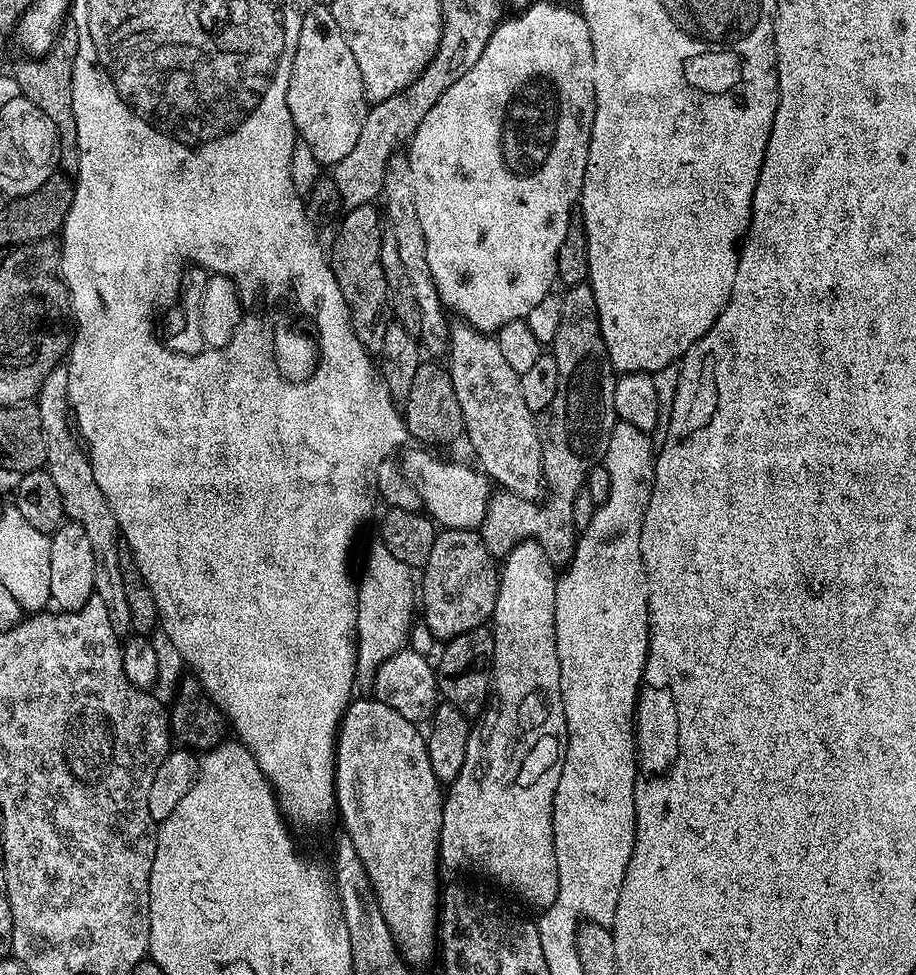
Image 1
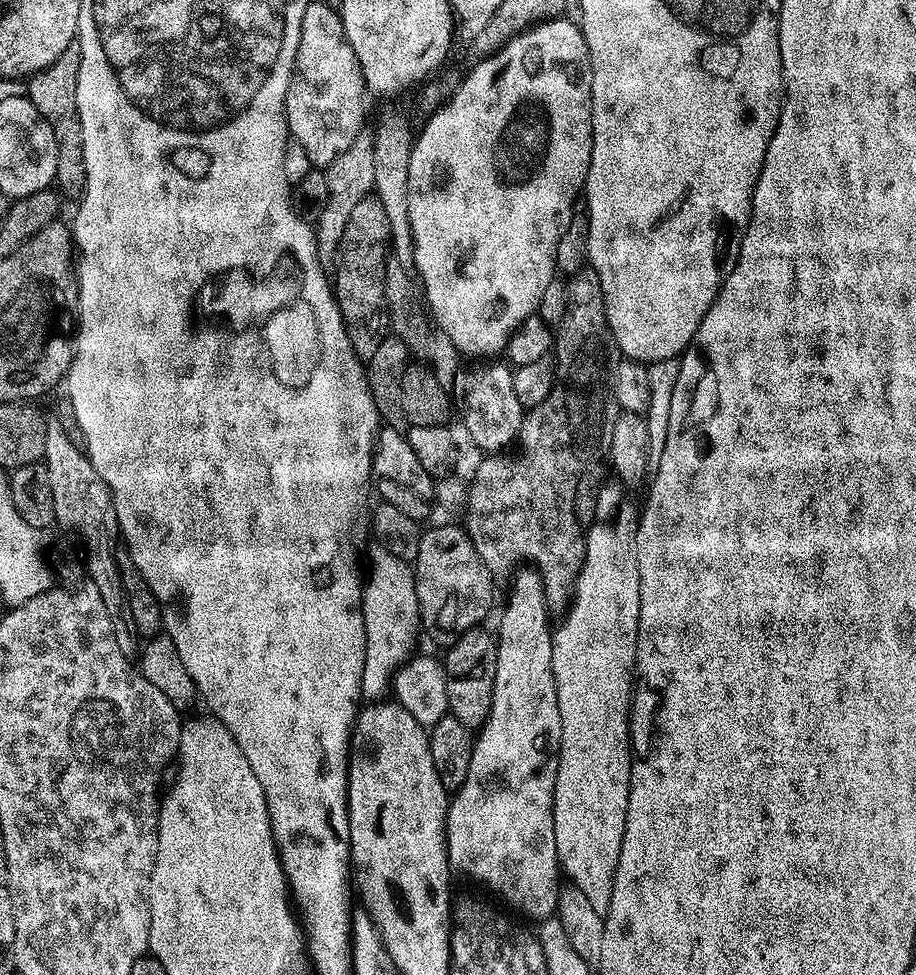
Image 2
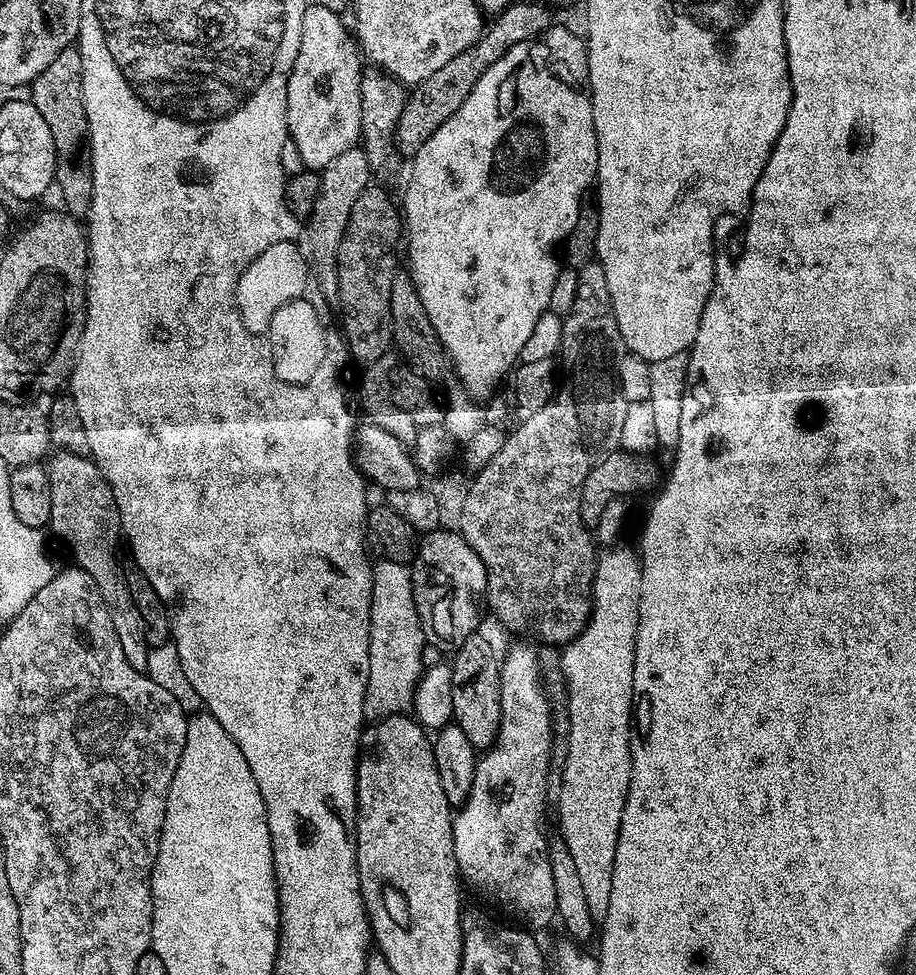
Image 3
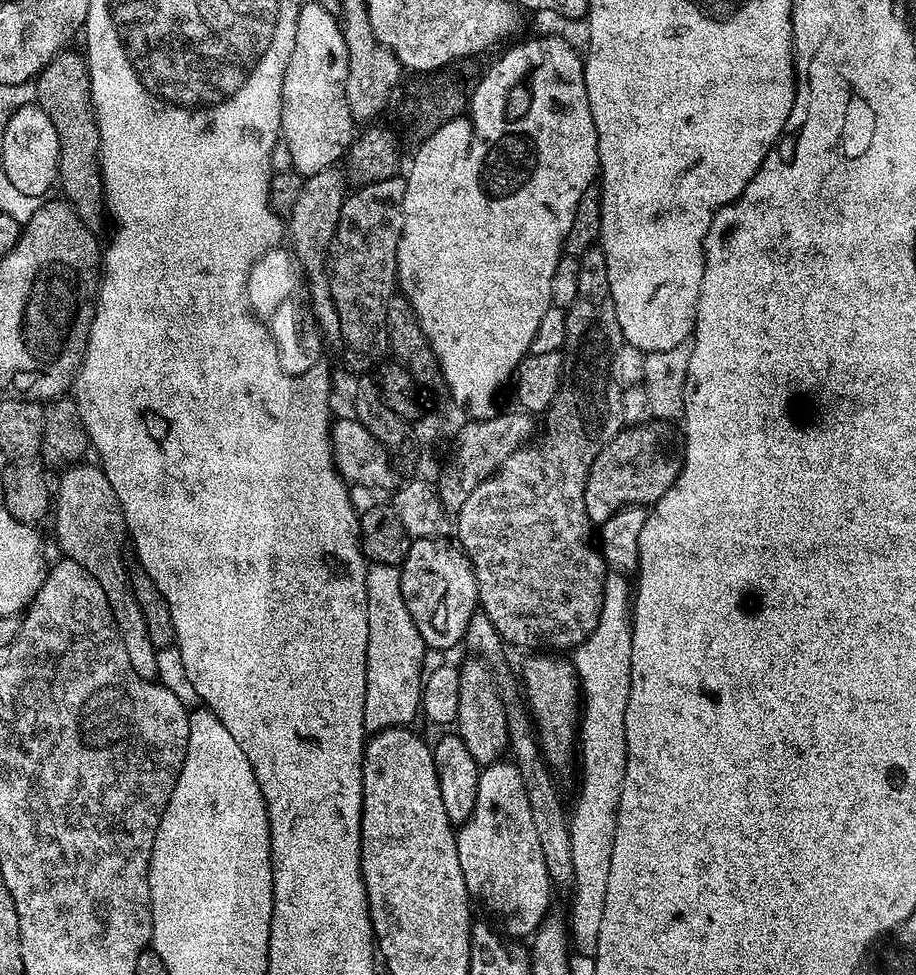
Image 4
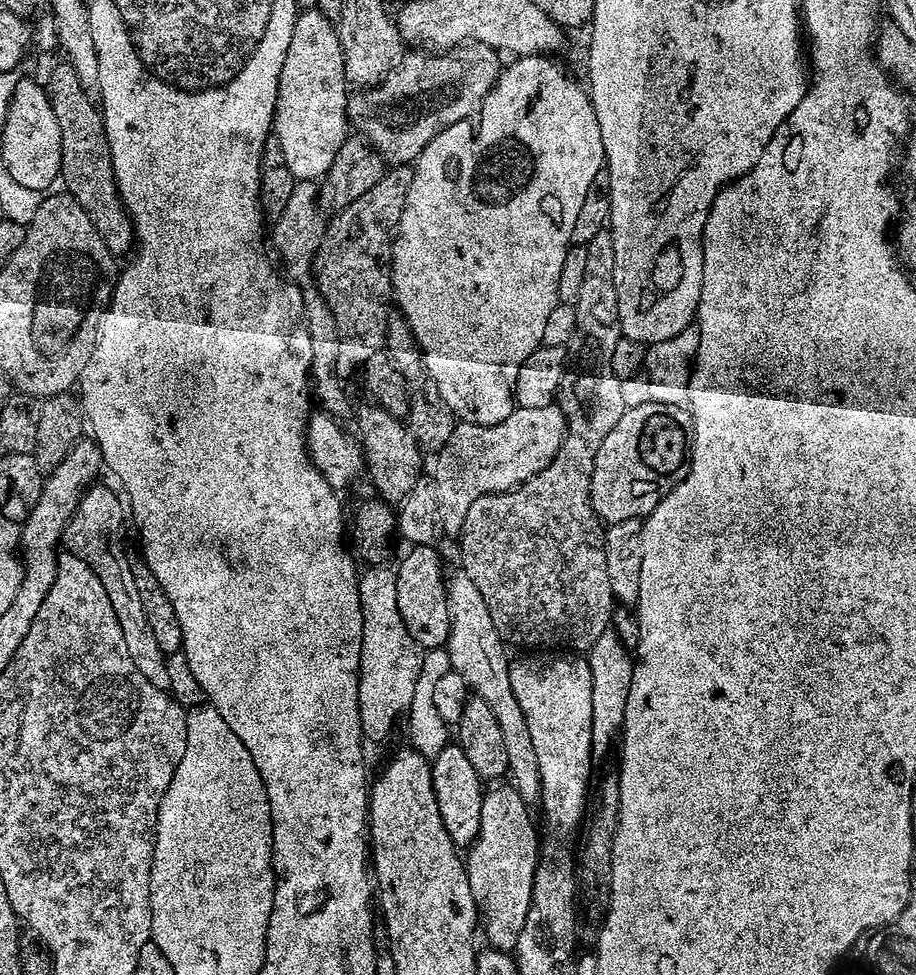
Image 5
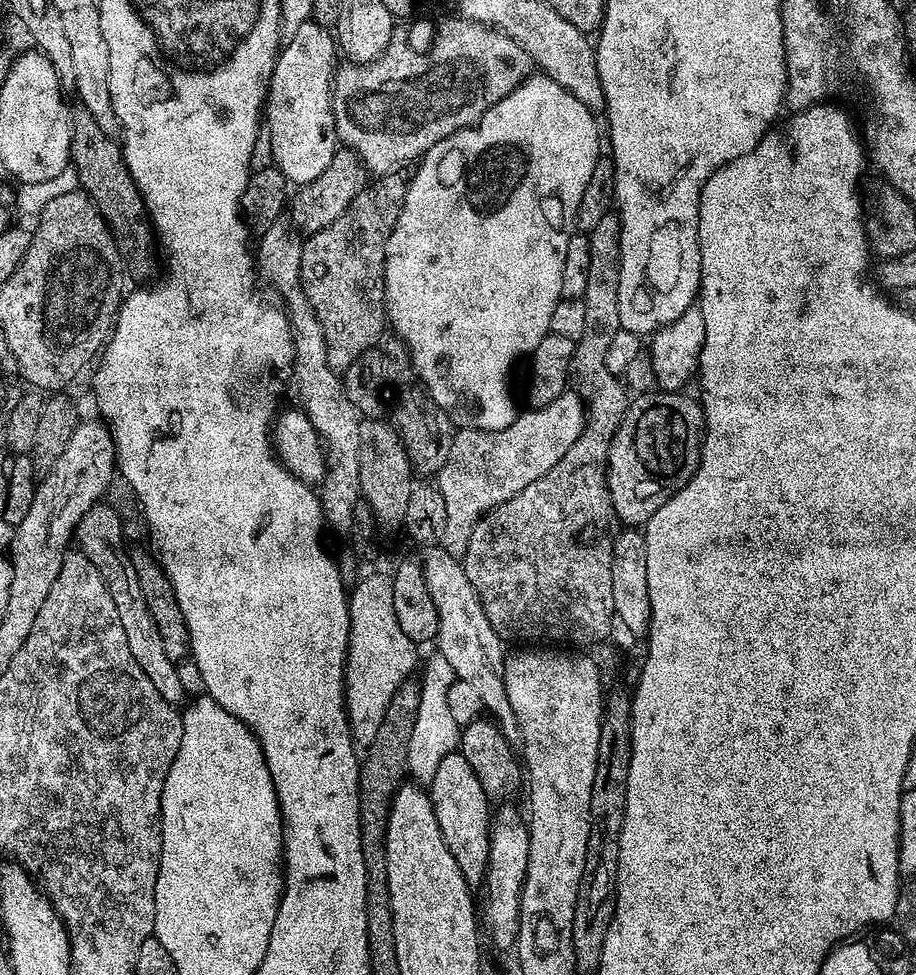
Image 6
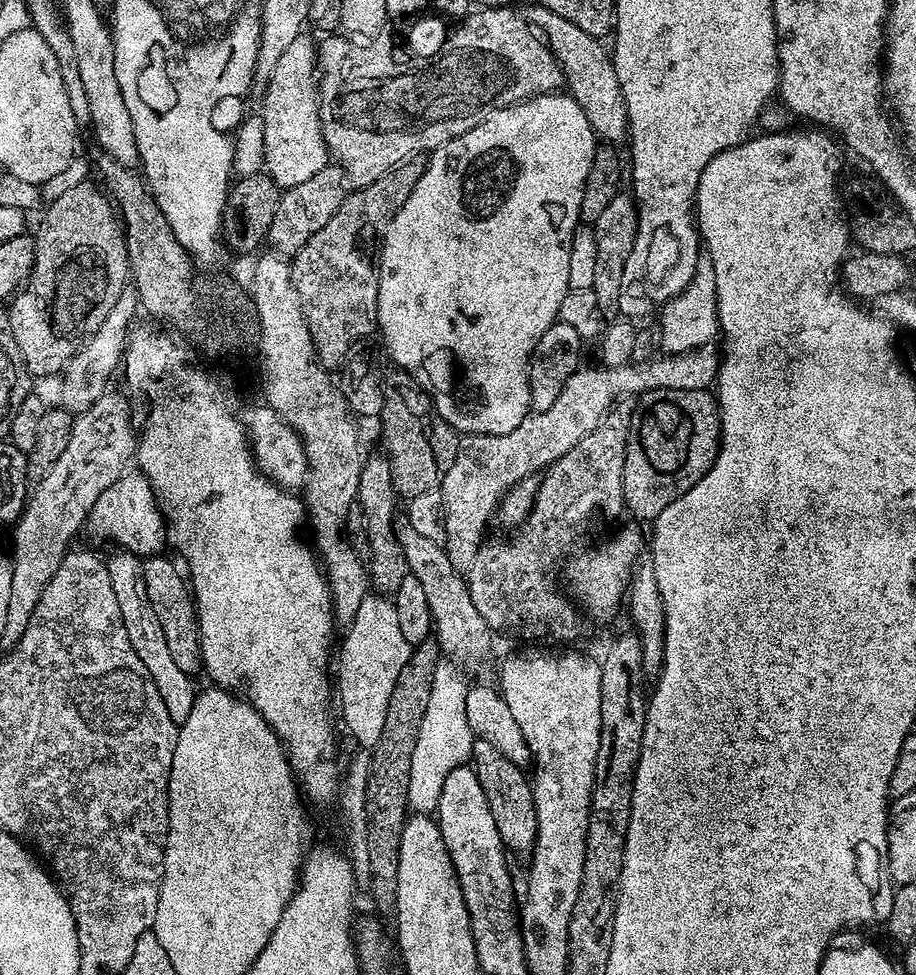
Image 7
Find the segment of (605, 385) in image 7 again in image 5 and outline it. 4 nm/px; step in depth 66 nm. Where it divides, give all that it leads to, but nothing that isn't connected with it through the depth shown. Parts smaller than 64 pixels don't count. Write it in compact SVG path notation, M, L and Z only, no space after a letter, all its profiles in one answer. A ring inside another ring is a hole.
M556 402L550 406L537 408L513 407L510 415L502 418L502 422L490 426L457 423L456 429L452 431L444 447L435 453L436 473L431 473L430 476L438 490L438 514L443 535L452 536L452 538L459 537L462 522L466 522L466 513L470 511L470 506L474 506L474 502L478 502L478 498L495 492L510 492L519 484L524 484L530 478L534 478L534 474L542 471L558 454L567 434L568 423L559 403Z

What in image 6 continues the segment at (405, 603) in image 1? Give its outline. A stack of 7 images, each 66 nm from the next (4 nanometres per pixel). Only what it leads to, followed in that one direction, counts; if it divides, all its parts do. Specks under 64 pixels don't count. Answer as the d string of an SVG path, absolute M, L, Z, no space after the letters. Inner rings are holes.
M386 571L362 576L355 581L356 589L353 587L348 597L348 607L352 610L352 638L346 669L346 699L352 738L357 745L369 746L375 742L391 698L413 675L418 645L406 638L402 626L398 626L391 575Z

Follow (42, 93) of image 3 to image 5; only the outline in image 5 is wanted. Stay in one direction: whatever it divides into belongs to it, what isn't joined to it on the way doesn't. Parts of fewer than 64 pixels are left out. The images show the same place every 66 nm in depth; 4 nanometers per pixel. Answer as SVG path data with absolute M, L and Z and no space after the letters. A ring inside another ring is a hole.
M61 62L46 79L48 101L58 118L58 126L62 130L62 158L60 159L60 176L66 187L67 195L73 196L86 210L90 222L94 222L94 230L106 242L106 246L114 254L131 253L136 242L136 232L132 229L132 219L116 189L114 166L110 158L110 146L106 138L103 111L97 101L78 82L78 74L71 64Z

